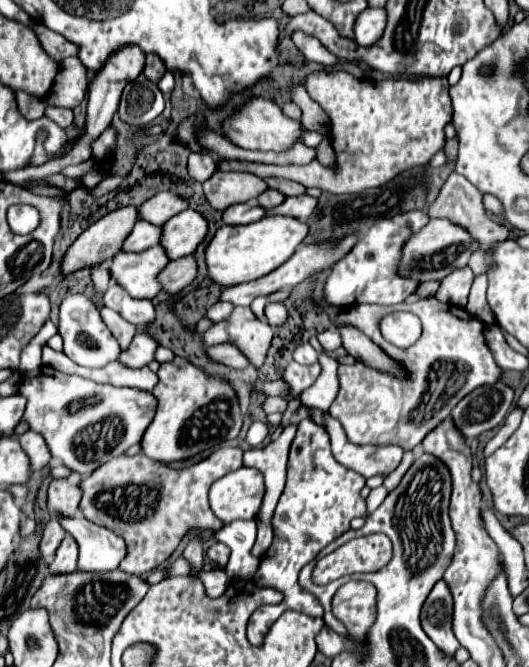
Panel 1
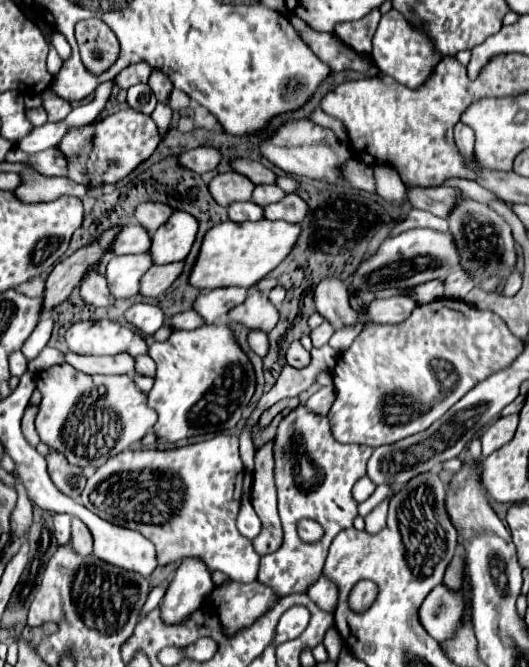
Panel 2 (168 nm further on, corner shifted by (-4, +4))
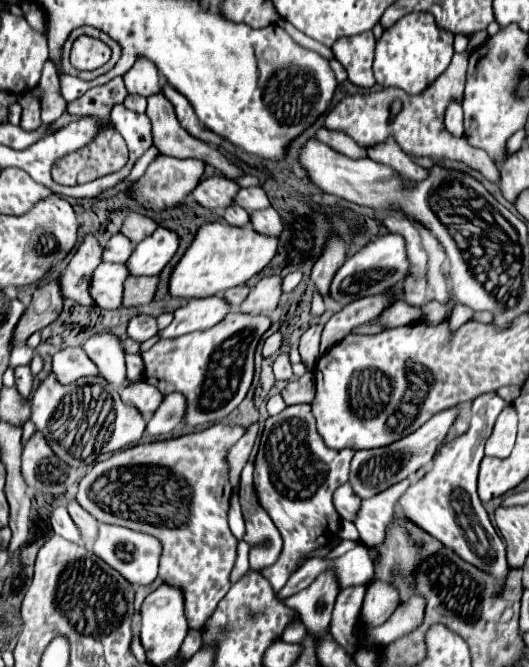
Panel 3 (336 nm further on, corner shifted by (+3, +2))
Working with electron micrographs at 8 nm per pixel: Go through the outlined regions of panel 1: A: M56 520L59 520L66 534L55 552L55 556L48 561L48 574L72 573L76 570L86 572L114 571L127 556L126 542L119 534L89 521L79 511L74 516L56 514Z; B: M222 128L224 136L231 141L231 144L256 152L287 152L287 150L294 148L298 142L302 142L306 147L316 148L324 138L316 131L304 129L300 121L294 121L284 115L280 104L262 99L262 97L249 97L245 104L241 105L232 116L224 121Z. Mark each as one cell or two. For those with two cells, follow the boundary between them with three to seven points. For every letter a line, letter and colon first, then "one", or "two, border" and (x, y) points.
A: two, border (66, 534), (69, 533), (72, 536), (78, 547), (77, 569)
B: one

